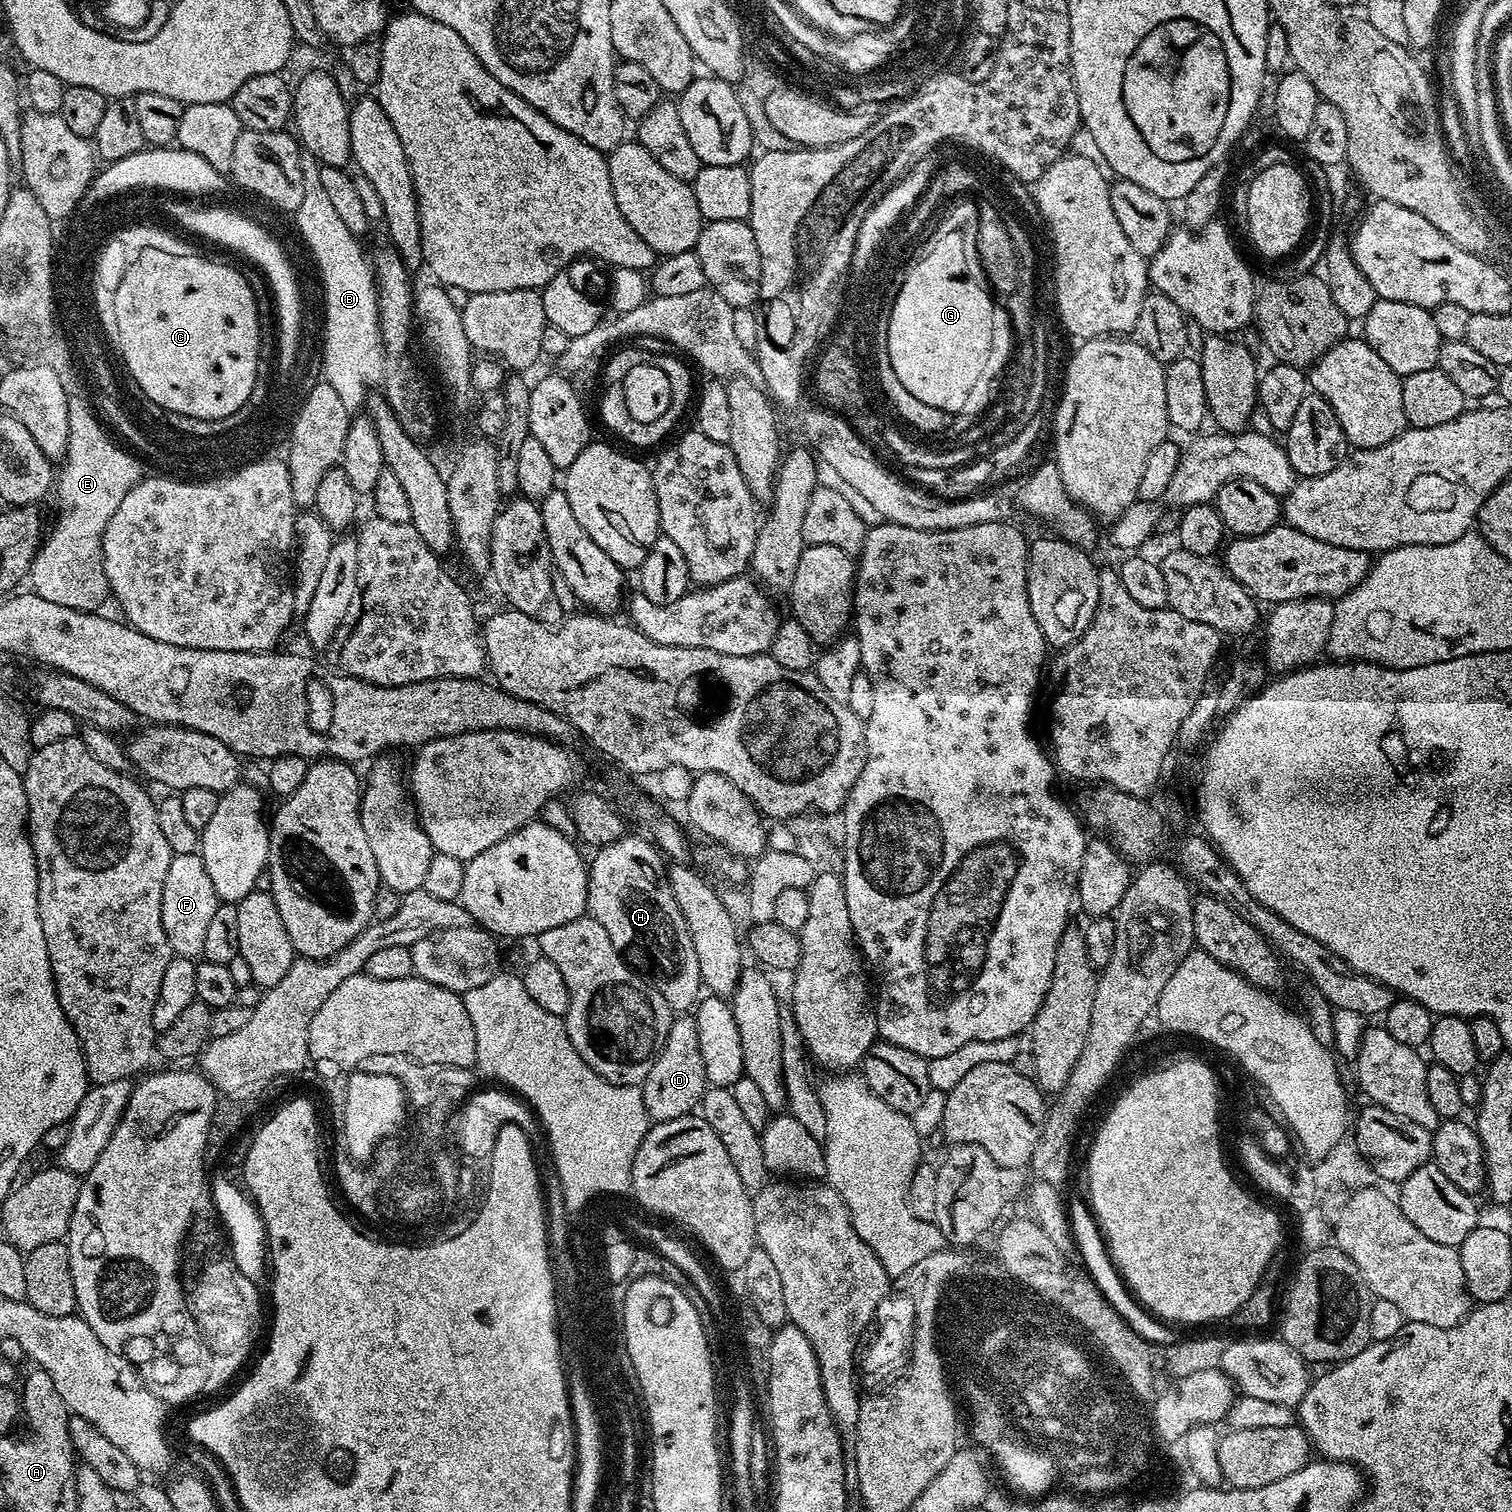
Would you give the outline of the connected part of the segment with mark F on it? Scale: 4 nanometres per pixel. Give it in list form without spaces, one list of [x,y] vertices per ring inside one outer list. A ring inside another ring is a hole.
[[[199,854],[173,855],[170,870],[166,870],[166,886],[162,890],[162,930],[166,930],[166,938],[175,955],[189,958],[201,955],[206,925],[214,915],[217,903],[214,882],[210,882],[210,874],[206,874],[204,860]]]

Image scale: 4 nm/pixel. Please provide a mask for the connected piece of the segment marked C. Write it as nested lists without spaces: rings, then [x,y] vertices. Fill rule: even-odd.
[[[148,251],[140,258],[140,264],[124,276],[124,284],[120,284],[120,296],[116,296],[116,316],[120,316],[120,344],[124,344],[124,352],[119,359],[128,367],[130,375],[147,400],[152,400],[165,413],[176,413],[190,418],[216,420],[232,415],[247,403],[260,368],[260,312],[256,309],[256,296],[248,285],[248,280],[236,268],[228,264],[219,264],[216,260],[207,260],[204,256],[188,256],[175,253],[167,256],[163,252]]]

